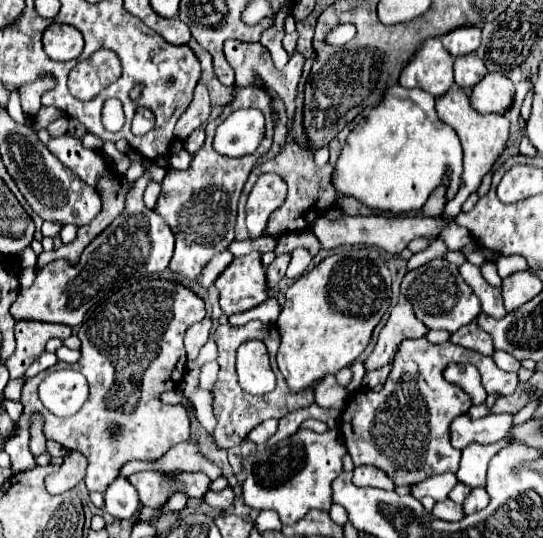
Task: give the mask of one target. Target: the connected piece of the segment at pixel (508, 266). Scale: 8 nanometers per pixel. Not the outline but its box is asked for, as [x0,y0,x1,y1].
[497,256,527,278]

